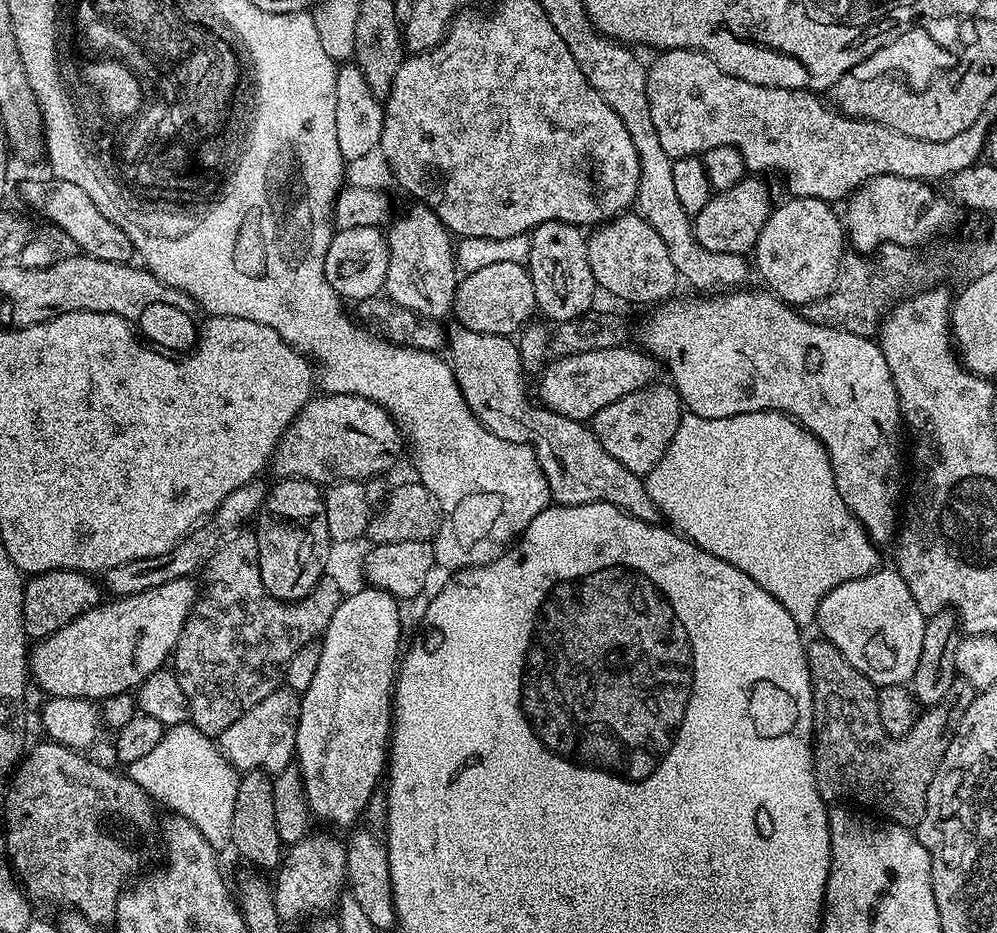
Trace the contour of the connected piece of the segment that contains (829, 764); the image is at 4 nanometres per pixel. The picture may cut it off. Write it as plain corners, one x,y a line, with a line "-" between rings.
816,638
813,644
807,645
806,655
812,683
812,769
816,775
816,789
825,801
851,802
879,814
893,824
915,829
926,814
926,798
934,782
934,774
938,774
938,766
942,766
942,758
946,758
946,750
962,718
966,718
966,710
970,710
970,702
974,702
978,689
970,686
970,682
956,679
942,702
932,708
924,708
917,715
910,734
891,736
882,730
882,722
878,719
877,685
872,684
866,674
854,670
854,666
842,658
842,650
838,650
838,646
823,638

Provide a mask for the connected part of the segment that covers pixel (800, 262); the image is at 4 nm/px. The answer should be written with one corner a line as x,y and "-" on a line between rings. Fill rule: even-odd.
798,196
788,198
785,204
777,203
768,216
768,221
762,226
762,230
756,239
754,268
760,271
760,276
765,280
767,287
781,300
793,305
803,306
811,300
820,300
834,286
836,275
840,269
840,259
846,251
846,228
836,217
836,212
831,203
818,198
806,198

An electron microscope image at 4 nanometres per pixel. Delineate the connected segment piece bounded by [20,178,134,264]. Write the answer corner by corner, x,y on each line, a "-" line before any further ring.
55,178
47,179
24,180
20,184
21,198
30,207
37,208
41,218
46,220
45,222
70,234
83,255
102,258
102,262
118,262
119,264
127,264
133,259
134,249
130,238
126,238
126,234
122,234
122,230
114,226
114,222
110,222
110,218
106,218
106,214
102,214
98,206
94,206
86,190
74,186
74,182

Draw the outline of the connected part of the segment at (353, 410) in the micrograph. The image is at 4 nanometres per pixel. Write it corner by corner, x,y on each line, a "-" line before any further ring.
316,394
302,406
302,410
292,419
290,426
282,434
276,451
270,461
273,477
299,478
312,484
327,486
338,480
369,480
372,476
384,476
396,464
402,452
400,428
392,415
382,405
370,402
354,394

